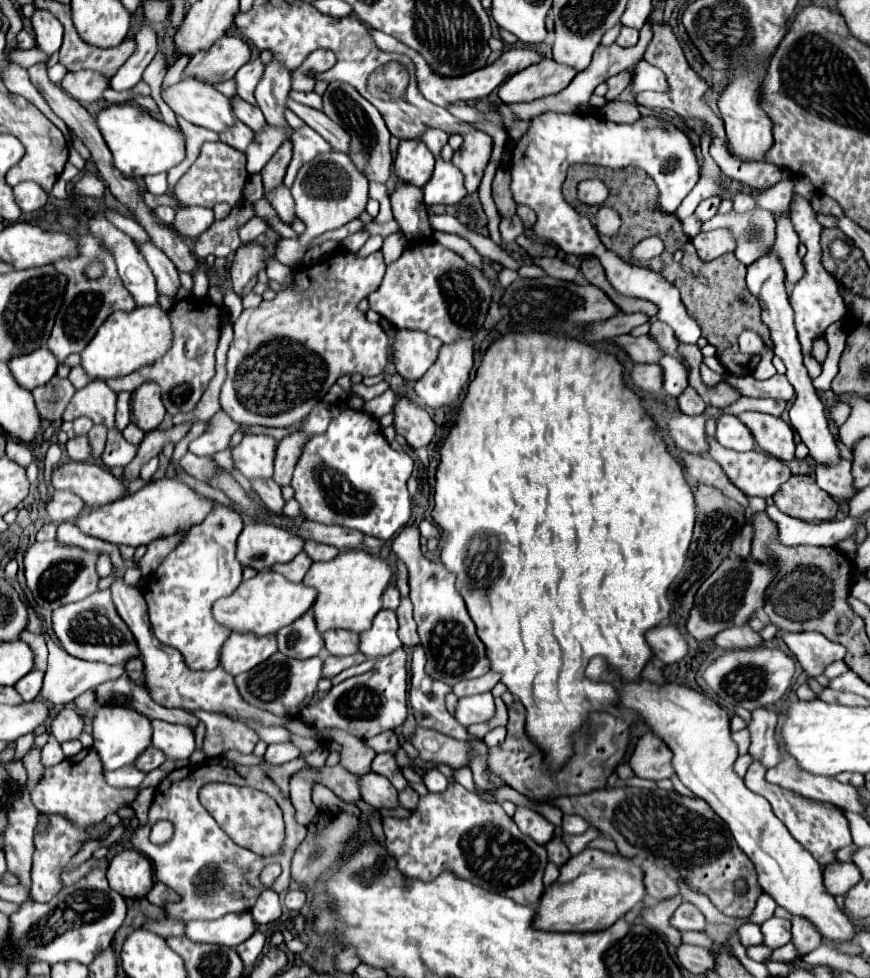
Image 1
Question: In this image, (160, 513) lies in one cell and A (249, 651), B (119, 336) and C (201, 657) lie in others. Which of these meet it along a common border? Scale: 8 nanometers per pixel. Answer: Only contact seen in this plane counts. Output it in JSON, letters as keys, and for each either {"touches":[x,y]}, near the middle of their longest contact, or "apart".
{"A":"apart","B":"apart","C":{"touches":[202,519]}}

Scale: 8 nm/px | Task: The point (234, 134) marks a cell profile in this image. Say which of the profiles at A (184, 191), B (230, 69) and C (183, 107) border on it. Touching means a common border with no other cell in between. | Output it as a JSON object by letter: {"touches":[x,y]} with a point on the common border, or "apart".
{"A":{"touches":[231,146]},"B":"apart","C":{"touches":[227,129]}}

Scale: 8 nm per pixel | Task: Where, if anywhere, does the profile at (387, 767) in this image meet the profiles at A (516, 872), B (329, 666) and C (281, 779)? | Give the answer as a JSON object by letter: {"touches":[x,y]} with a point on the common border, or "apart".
{"A":"apart","B":"apart","C":"apart"}

